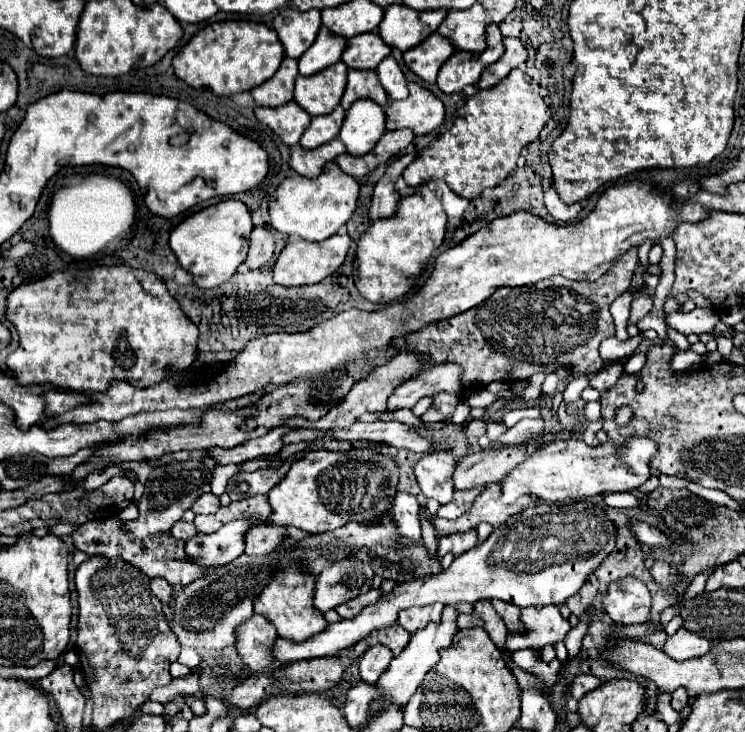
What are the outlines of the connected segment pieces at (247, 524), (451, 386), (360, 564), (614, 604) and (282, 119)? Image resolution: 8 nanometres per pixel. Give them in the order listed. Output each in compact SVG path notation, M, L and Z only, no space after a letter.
M240 519L226 523L210 535L198 533L186 541L186 559L202 569L218 569L238 559L244 551L244 535L252 525L262 525L262 521Z
M440 363L440 365L430 365L426 367L422 373L418 373L414 379L402 383L394 395L388 400L388 410L395 411L398 409L412 409L422 397L434 397L436 393L444 391L444 393L452 393L452 395L458 395L462 391L462 367L458 367L456 363Z
M356 557L330 563L316 579L314 607L318 611L330 611L340 603L358 597L360 593L366 593L372 577L372 567Z
M624 577L610 585L604 609L620 625L646 623L650 617L650 591L642 581Z
M290 101L284 103L282 107L256 107L254 109L256 117L268 125L288 147L296 145L306 127L310 125L310 115L298 107L298 103Z

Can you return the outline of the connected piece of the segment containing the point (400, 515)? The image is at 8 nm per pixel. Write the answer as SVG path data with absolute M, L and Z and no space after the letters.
M398 493L394 497L394 503L392 503L394 525L396 525L398 533L402 537L410 539L412 543L420 541L420 531L422 531L420 519L418 519L418 511L420 511L420 505L418 505L418 501L416 501L414 495Z

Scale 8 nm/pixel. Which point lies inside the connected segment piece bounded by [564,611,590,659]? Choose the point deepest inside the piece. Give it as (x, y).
(573, 640)

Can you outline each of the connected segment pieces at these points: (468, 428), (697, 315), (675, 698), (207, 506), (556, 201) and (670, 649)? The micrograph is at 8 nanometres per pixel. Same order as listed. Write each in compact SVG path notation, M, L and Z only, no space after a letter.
M472 419L464 425L464 431L468 437L480 437L486 433L486 423L482 419Z
M708 307L708 309L694 309L690 313L670 313L666 315L666 321L670 327L674 327L676 331L680 331L682 335L708 335L712 333L714 325L720 321L720 313L716 307Z
M678 687L678 689L672 693L672 707L674 707L676 711L682 711L682 707L684 707L688 701L690 701L690 697L688 697L688 693L686 693L684 687Z
M206 493L206 495L202 495L200 499L196 499L196 501L192 503L192 511L194 511L196 515L200 515L200 513L204 513L204 515L216 513L218 509L220 509L220 501L218 501L218 497L212 495L212 493Z
M550 187L548 191L544 191L544 203L546 203L548 213L550 213L556 221L560 221L560 223L568 223L568 221L576 219L578 213L582 211L582 205L580 205L580 203L566 205L566 203L558 197L558 193L556 193L554 187Z
M678 629L672 637L666 639L666 645L664 645L664 653L674 661L696 659L706 655L708 651L710 651L710 641L686 629Z

